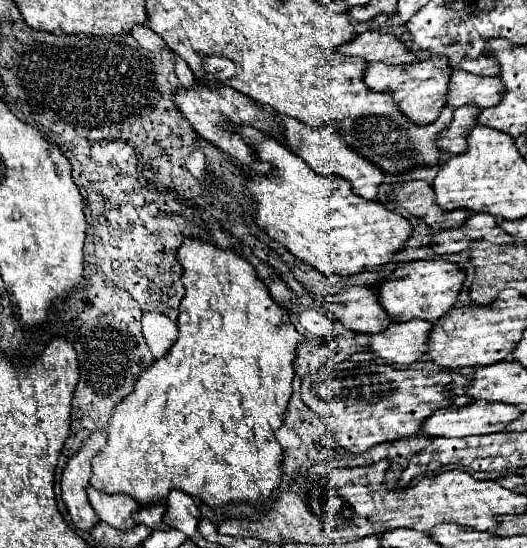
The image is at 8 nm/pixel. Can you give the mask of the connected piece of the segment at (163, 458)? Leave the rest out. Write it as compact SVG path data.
M185 240L179 248L179 262L183 266L183 284L185 284L185 298L179 306L179 336L175 344L171 346L169 354L161 360L155 360L145 374L137 380L137 386L129 398L125 398L121 404L115 406L113 416L109 420L107 430L107 446L97 454L93 460L93 478L91 486L105 492L105 494L125 494L137 500L141 506L151 506L165 502L171 490L181 490L193 498L203 500L211 508L221 508L231 502L235 504L257 504L265 502L271 492L281 484L283 476L283 448L275 438L275 430L283 424L283 414L287 410L287 402L291 398L291 382L293 382L293 360L297 342L303 340L303 336L295 330L295 326L289 322L289 314L279 308L273 298L267 292L267 286L257 280L255 270L249 262L245 262L237 252L233 250L221 250L211 244L205 244L201 240Z

